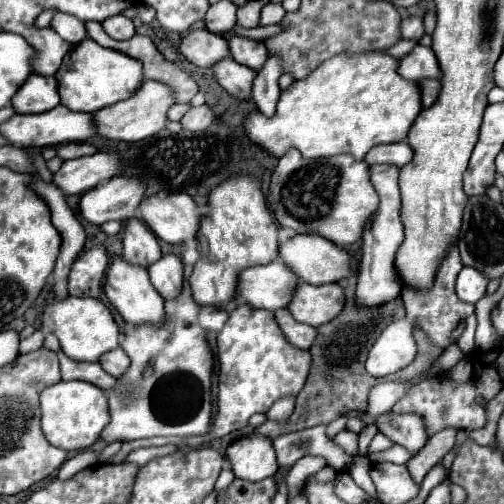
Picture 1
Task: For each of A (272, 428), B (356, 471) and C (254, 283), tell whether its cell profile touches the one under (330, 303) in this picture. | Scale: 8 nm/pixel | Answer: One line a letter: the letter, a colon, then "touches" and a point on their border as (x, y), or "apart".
A: touches (341, 309)
B: apart
C: touches (292, 294)

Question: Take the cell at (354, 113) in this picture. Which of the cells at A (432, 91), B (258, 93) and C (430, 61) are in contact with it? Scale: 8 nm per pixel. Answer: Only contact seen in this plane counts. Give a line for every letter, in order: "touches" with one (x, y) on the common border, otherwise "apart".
A: touches (420, 93)
B: touches (274, 112)
C: touches (403, 76)

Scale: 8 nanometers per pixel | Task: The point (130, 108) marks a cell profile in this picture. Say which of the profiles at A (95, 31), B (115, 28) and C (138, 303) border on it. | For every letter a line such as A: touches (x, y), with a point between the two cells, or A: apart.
A: touches (163, 84)
B: apart
C: apart

